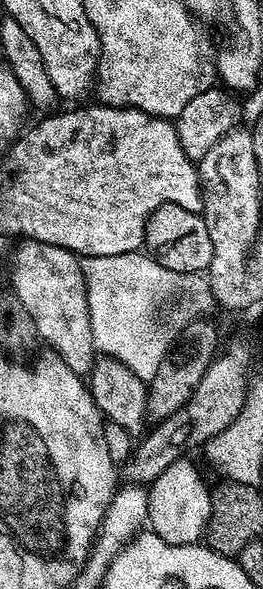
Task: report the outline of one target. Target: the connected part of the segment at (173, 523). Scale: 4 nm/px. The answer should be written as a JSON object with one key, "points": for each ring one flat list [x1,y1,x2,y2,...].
{"points":[[190,457,172,461,160,477,148,487,148,520,149,530,156,537,168,541,168,545,188,545,199,542,206,534,206,526,212,513,210,500,211,488,206,487,202,475]]}

